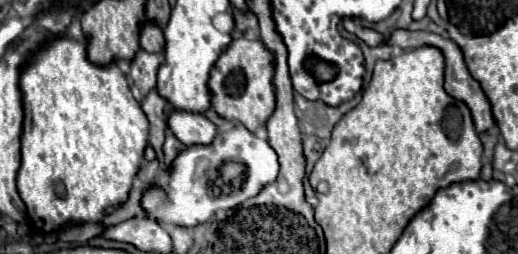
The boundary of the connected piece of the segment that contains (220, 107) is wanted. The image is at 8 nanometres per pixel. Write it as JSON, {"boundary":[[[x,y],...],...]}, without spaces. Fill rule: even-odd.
{"boundary":[[[245,36],[233,38],[227,50],[219,56],[211,70],[209,88],[213,94],[213,110],[227,118],[245,124],[251,132],[267,122],[275,110],[275,56],[259,40],[247,40]]]}

